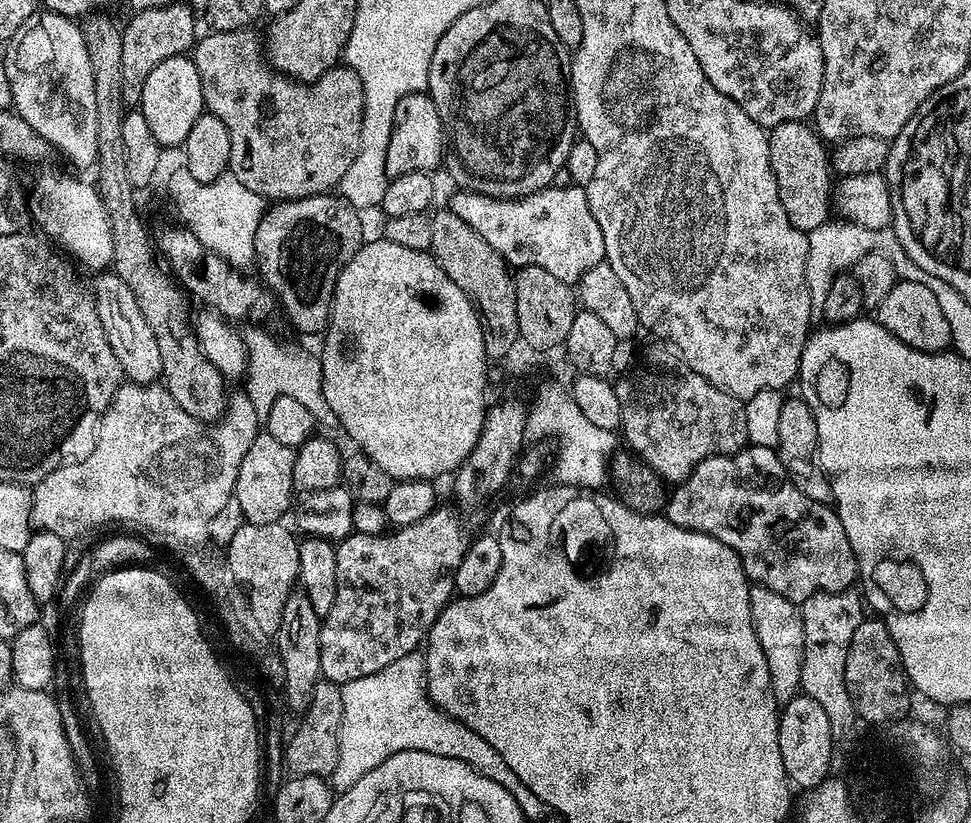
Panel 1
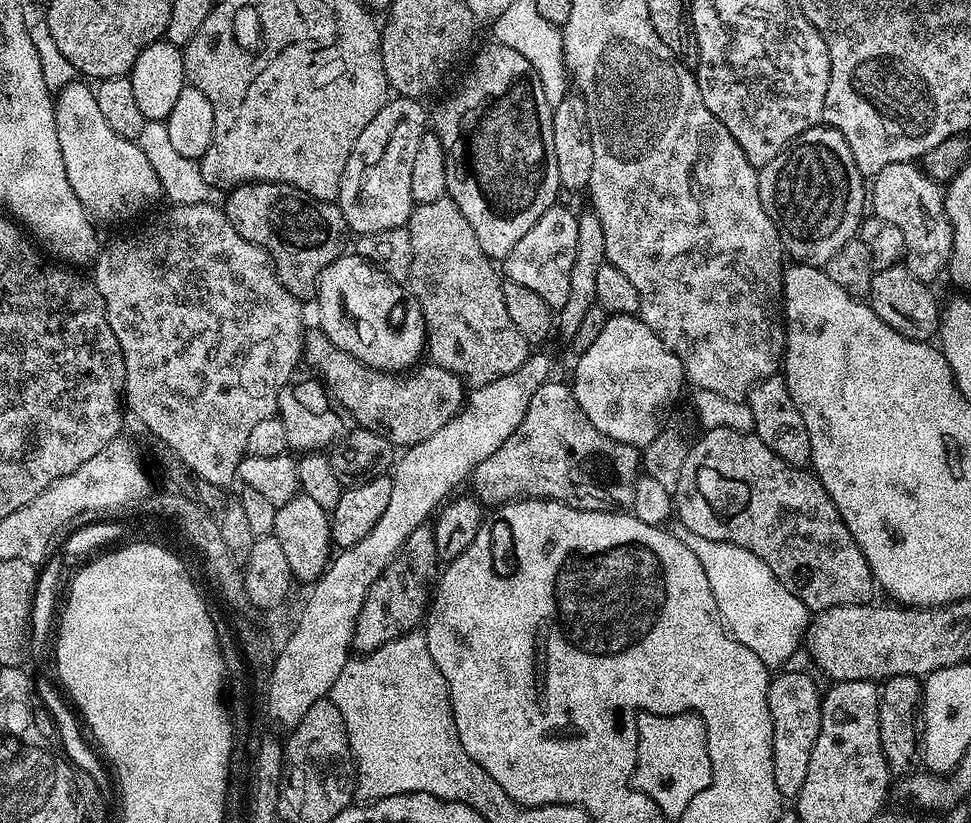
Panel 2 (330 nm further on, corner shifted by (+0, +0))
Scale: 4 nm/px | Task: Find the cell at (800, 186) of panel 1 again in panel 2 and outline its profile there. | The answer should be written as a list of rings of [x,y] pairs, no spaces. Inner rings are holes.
[[[827,126],[806,130],[796,140],[791,140],[773,160],[763,164],[758,175],[758,194],[762,198],[762,206],[778,230],[785,253],[793,261],[827,266],[830,258],[834,258],[846,242],[857,239],[860,221],[866,215],[866,177],[858,170],[854,154],[838,130]]]

